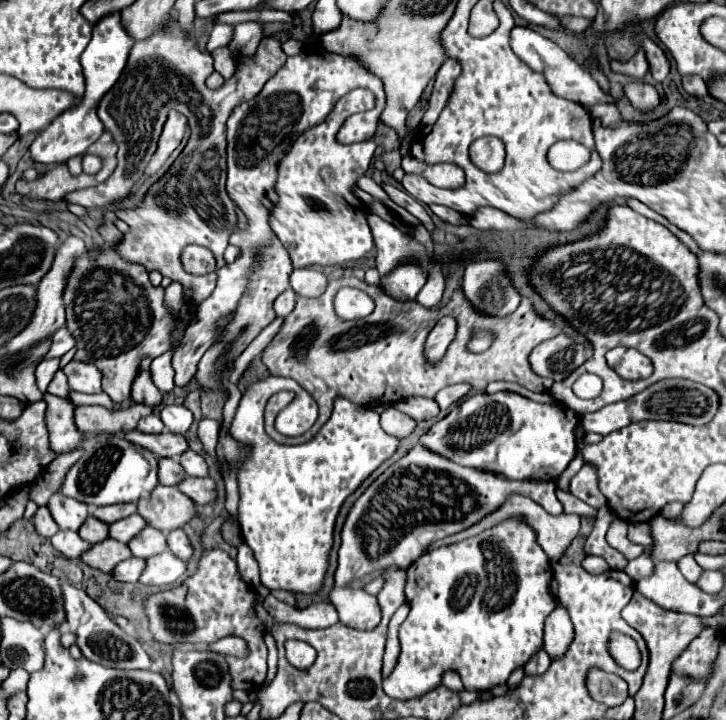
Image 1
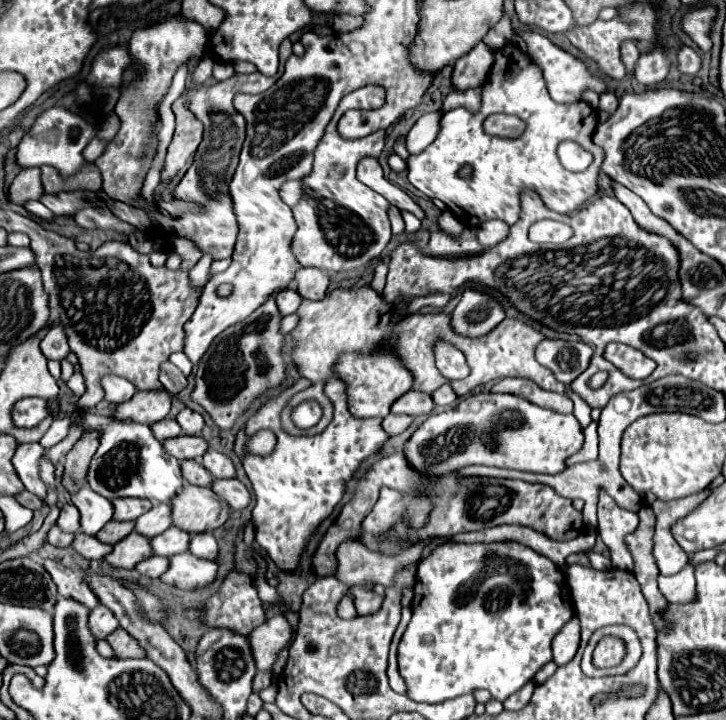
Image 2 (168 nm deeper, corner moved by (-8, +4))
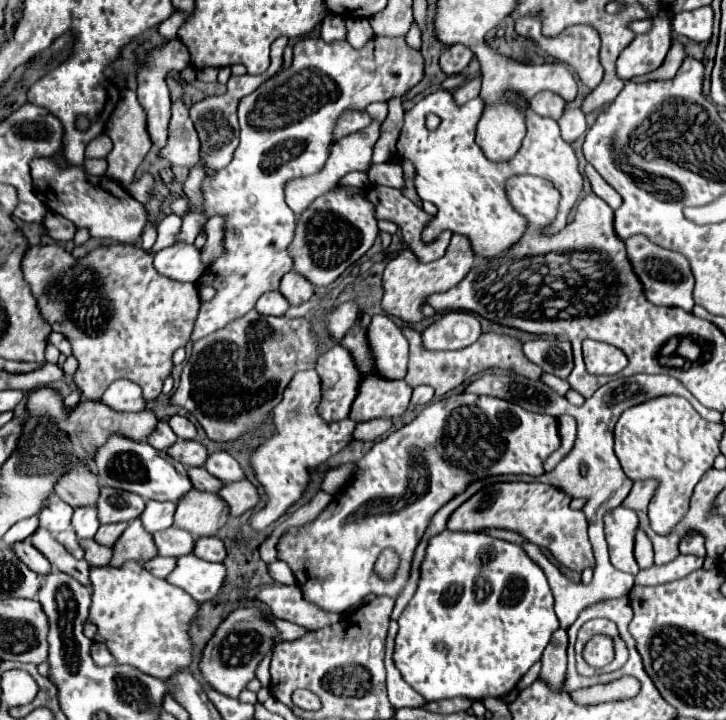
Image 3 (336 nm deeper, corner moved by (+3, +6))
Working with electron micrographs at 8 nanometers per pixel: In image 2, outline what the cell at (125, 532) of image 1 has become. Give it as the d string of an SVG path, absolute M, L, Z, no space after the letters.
M157 505L151 511L147 511L145 515L141 515L135 523L137 523L135 531L151 539L151 537L155 537L155 535L159 535L171 527L171 523L173 523L171 521L171 507L169 505Z

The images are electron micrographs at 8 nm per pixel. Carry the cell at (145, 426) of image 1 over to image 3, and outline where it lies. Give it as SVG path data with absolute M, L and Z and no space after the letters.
M158 421L156 429L148 435L146 441L148 441L152 447L156 447L156 449L166 451L176 439L178 439L178 437L176 437L176 433L170 429L170 425L168 425L166 421Z

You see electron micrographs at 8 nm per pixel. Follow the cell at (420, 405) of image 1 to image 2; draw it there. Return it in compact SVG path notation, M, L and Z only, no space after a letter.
M407 391L407 395L399 397L393 405L391 405L391 413L395 415L429 415L433 411L433 399L429 393L421 393L421 391Z

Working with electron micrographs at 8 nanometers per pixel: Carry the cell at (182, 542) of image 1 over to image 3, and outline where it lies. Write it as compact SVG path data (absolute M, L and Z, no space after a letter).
M198 537L192 553L204 561L222 561L226 557L226 547L218 537Z

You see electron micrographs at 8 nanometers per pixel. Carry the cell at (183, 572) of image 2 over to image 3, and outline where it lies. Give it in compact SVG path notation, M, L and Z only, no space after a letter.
M188 553L176 559L176 567L166 579L168 583L186 591L192 599L210 601L212 597L216 597L224 575L226 569L222 563L210 563Z

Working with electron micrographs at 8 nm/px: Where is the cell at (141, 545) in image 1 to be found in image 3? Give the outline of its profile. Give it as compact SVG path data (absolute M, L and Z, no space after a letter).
M168 527L160 533L154 533L154 543L158 547L158 555L170 555L170 557L180 557L184 553L192 553L194 537L178 527Z

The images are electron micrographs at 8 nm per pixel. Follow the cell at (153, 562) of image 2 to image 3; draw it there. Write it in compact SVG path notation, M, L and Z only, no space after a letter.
M156 555L154 559L142 563L142 567L144 567L146 571L150 571L152 575L162 577L162 579L174 569L174 565L176 565L176 559L174 559L174 557L160 557L160 555Z

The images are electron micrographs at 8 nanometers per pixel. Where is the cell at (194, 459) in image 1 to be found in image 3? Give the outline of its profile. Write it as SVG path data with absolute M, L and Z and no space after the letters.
M216 451L212 453L206 463L204 463L204 469L208 473L212 473L216 479L220 479L222 483L232 483L232 481L240 481L244 479L244 471L240 469L238 461L226 453L226 451Z

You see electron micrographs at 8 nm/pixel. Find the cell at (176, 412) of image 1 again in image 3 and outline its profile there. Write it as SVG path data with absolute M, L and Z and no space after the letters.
M172 415L168 419L168 425L174 429L174 433L180 439L196 439L196 427L194 427L194 423L188 417L184 417L184 415Z

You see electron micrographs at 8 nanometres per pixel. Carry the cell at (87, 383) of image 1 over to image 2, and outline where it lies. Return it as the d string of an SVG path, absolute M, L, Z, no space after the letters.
M105 375L101 379L101 385L105 389L105 399L109 403L129 401L137 393L137 387L131 381L127 381L123 377L115 377L115 375Z

